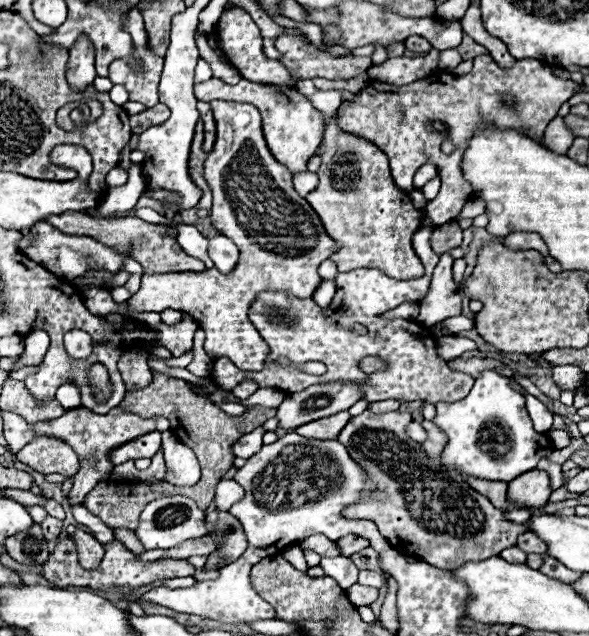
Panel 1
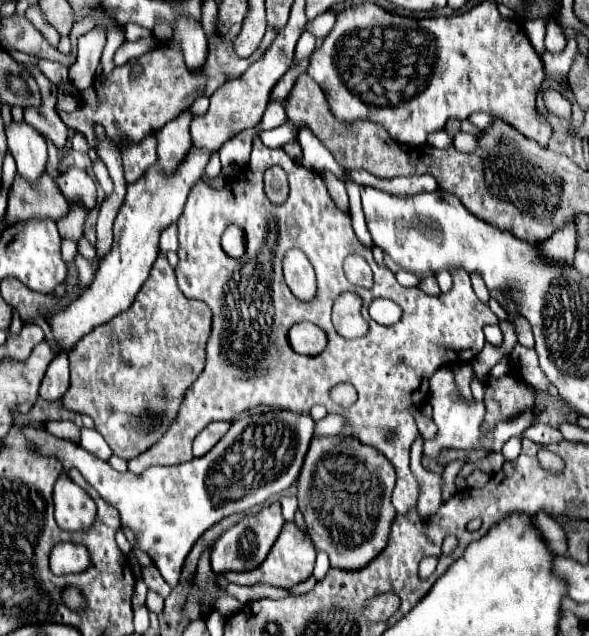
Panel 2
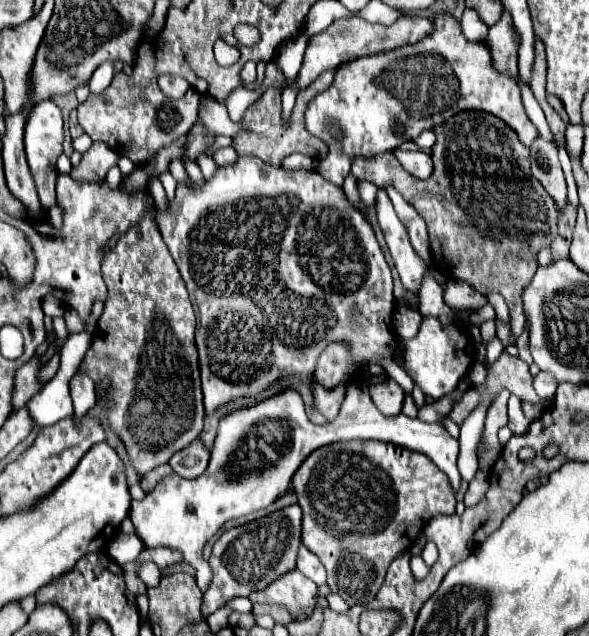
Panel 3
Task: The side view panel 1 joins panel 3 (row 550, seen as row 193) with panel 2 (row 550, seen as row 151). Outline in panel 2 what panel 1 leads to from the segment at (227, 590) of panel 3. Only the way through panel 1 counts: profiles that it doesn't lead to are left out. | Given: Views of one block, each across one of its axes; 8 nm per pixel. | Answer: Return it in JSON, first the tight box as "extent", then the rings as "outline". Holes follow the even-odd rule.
{"extent":[212,502,284,573],"outline":[[[272,502],[270,506],[262,508],[258,516],[244,516],[236,526],[226,530],[212,546],[212,570],[215,573],[226,573],[230,571],[252,570],[262,564],[266,554],[270,552],[272,544],[276,542],[280,530],[284,526],[284,516],[280,512],[280,504]]]}

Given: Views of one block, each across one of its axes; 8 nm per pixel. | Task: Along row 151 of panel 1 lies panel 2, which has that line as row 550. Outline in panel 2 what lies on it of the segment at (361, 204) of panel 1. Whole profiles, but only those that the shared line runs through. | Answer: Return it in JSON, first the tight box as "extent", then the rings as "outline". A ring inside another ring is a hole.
{"extent":[298,436,396,570],"outline":[[[340,436],[312,438],[298,478],[298,504],[314,546],[330,556],[330,566],[358,570],[386,546],[390,524],[396,516],[390,502],[394,482],[392,464],[376,448]]]}

